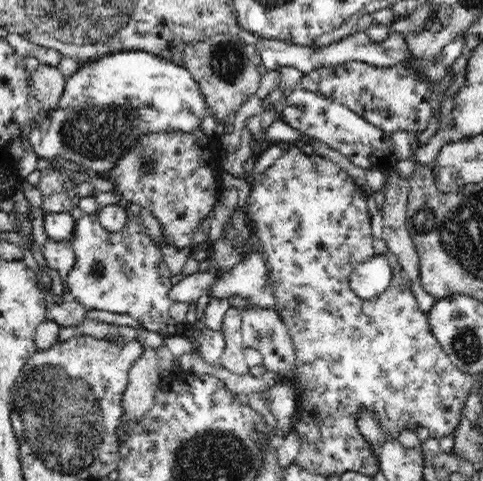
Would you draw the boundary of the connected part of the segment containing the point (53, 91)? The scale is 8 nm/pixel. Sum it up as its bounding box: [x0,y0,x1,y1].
[31,64,66,114]

